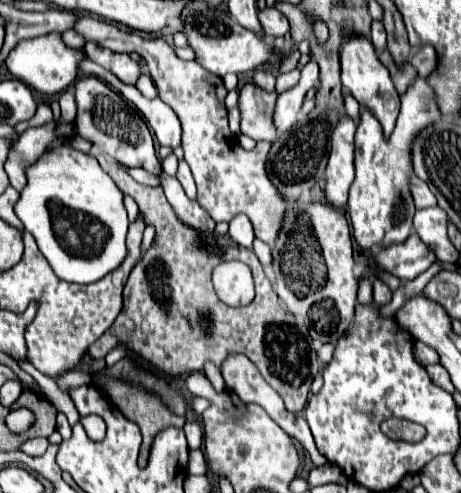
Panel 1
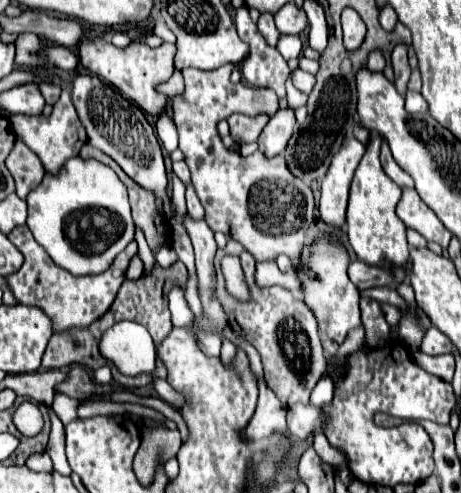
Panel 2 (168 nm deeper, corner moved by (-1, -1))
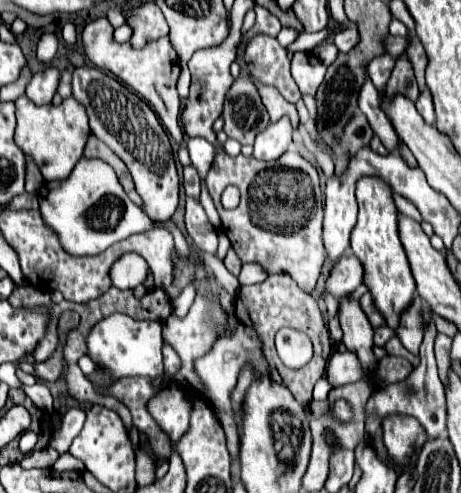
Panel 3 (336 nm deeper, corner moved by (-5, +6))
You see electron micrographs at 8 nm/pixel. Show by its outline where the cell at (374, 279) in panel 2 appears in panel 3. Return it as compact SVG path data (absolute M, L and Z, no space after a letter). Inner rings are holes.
M346 253L338 259L336 267L332 269L326 285L328 291L334 297L344 297L348 293L354 293L362 283L364 283L364 271L362 271L362 263L358 261L358 257L354 257L352 253Z

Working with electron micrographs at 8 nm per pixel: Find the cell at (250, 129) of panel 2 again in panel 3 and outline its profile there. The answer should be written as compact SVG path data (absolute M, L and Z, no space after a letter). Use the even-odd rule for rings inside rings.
M240 73L244 77L238 77L226 95L224 105L224 131L230 139L240 141L242 145L252 145L254 137L266 129L270 117L264 109L258 91L254 89L250 75Z

